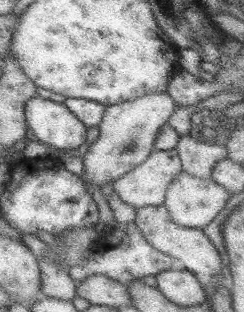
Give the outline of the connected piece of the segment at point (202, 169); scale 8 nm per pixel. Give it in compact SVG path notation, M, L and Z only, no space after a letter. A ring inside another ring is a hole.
M190 135L181 137L176 150L182 161L182 169L203 179L211 178L213 166L228 157L224 142L201 142Z

